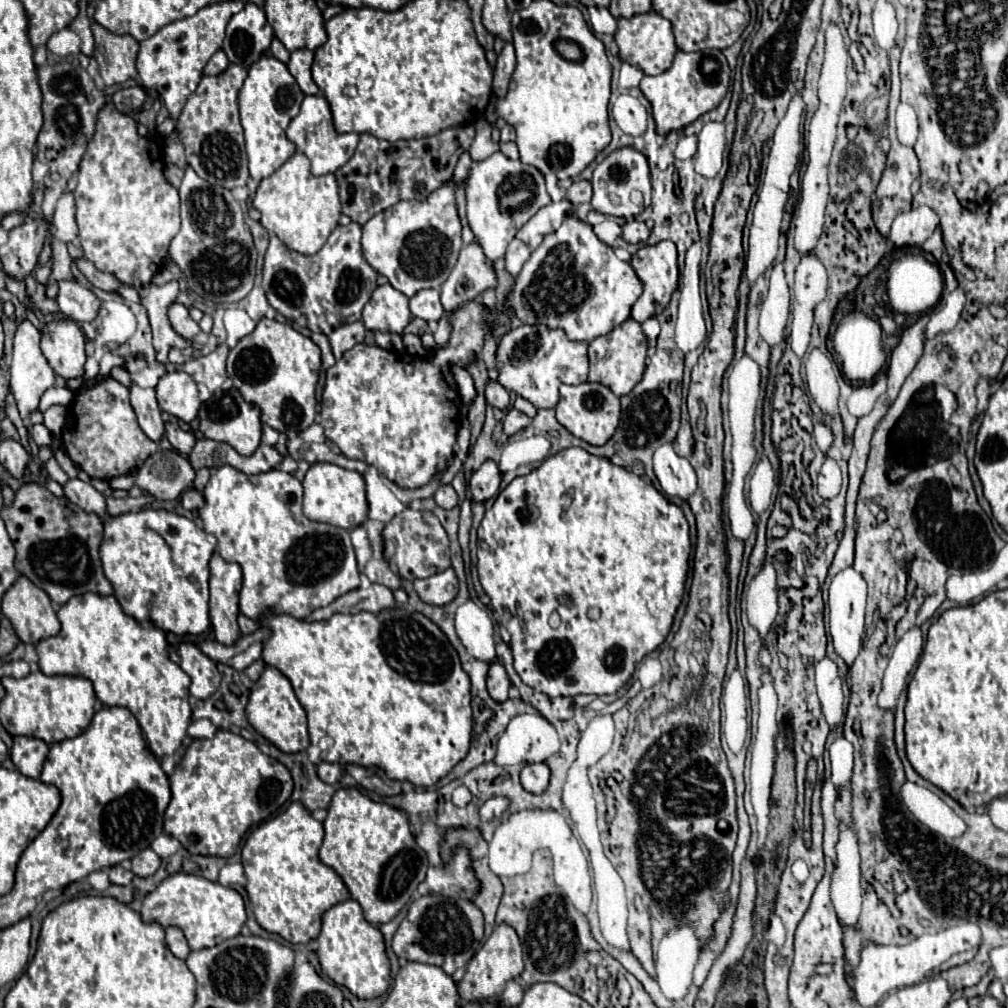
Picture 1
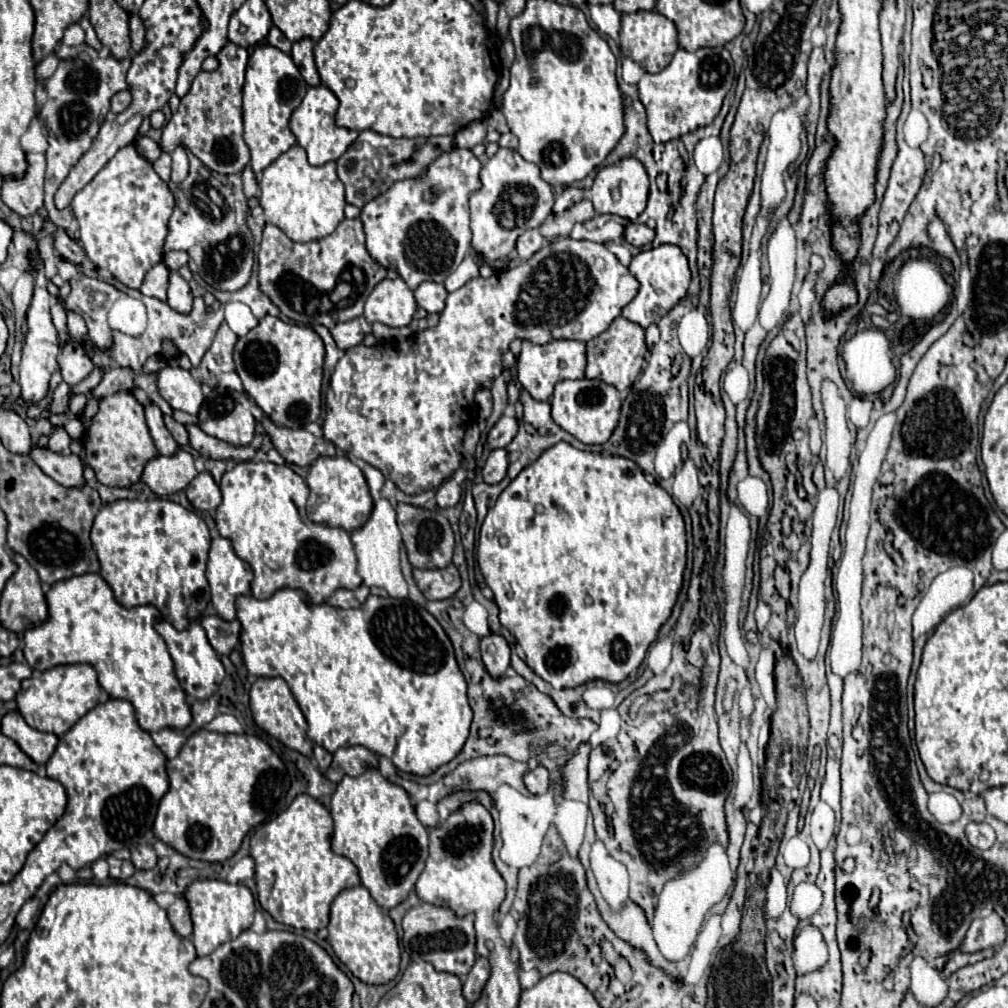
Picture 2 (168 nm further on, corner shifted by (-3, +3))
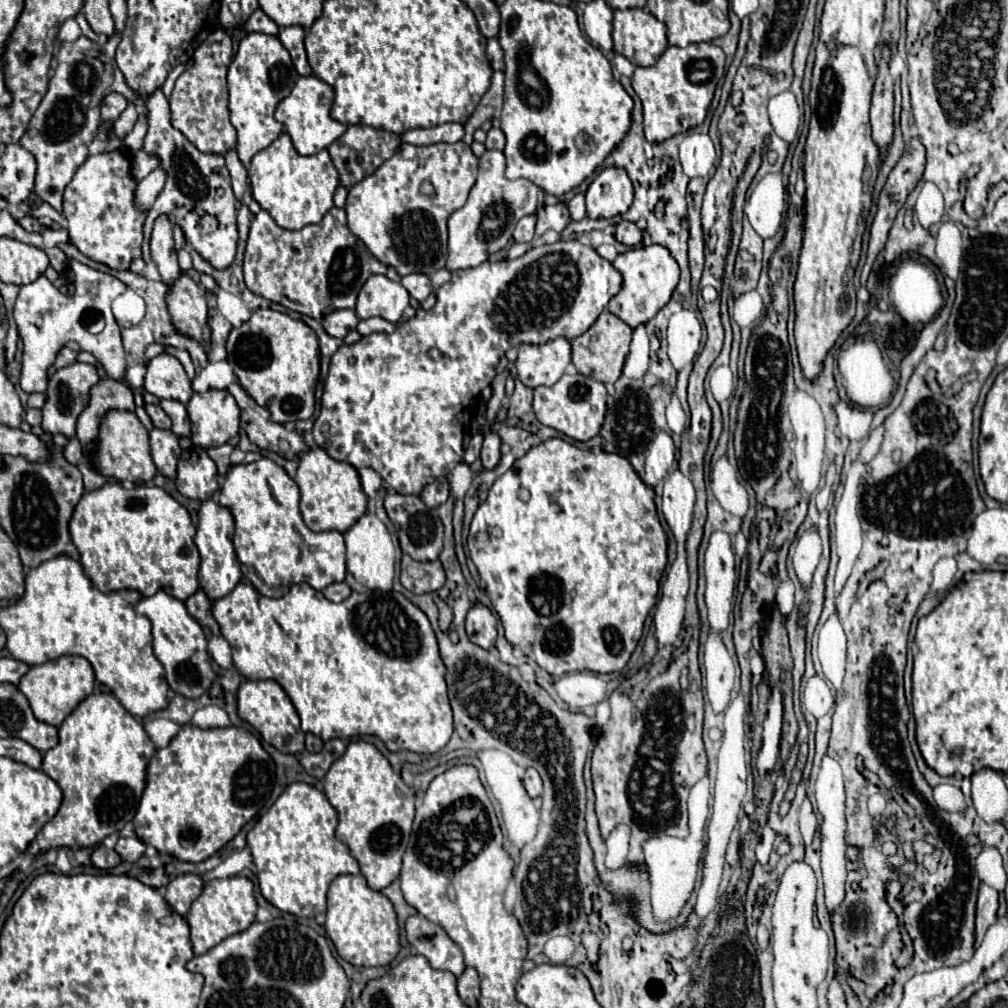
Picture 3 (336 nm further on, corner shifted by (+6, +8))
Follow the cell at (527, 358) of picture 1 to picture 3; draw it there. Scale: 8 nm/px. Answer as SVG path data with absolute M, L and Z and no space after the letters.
M558 337L544 345L520 345L516 369L518 377L528 387L554 385L570 363L570 341Z

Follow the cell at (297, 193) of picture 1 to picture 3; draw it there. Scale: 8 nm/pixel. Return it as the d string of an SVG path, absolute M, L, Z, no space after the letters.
M288 133L278 135L266 149L258 151L250 163L252 197L266 209L282 229L302 229L312 223L320 223L332 209L332 195L338 187L338 171L328 155L320 151L316 155L300 155Z

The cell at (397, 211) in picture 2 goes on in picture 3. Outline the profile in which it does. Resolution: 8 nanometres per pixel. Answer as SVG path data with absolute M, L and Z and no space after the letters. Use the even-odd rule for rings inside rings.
M434 143L434 145L402 145L400 151L388 161L384 161L372 175L364 177L360 183L348 189L346 197L346 215L348 215L348 227L350 231L364 241L368 251L384 265L394 267L398 275L408 273L424 273L434 275L446 265L448 255L448 231L446 221L452 211L460 209L470 189L476 183L476 171L478 171L478 157L472 153L472 149L464 143ZM424 181L430 181L434 187L434 195L426 197L420 193L420 185Z

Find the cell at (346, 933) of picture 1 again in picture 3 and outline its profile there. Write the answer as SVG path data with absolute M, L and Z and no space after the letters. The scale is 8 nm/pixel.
M338 875L328 889L326 933L332 939L340 957L352 965L378 967L388 965L400 951L400 929L392 901L382 893L368 887L364 875Z

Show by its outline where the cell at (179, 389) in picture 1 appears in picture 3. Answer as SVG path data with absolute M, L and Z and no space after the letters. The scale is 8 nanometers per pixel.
M162 353L148 361L144 389L160 399L176 399L182 403L188 403L192 395L190 377L186 375L180 361L168 353Z

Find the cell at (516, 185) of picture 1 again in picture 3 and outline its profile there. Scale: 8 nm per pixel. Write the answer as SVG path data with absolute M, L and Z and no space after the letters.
M484 151L484 155L480 157L480 169L478 169L478 177L474 187L470 189L468 201L462 209L454 211L448 217L448 261L446 261L446 269L448 271L458 271L458 269L468 269L468 267L478 267L480 263L484 263L488 259L488 255L504 249L504 245L508 245L514 225L526 217L532 215L536 209L536 195L538 195L538 187L528 181L528 179L506 179L504 175L506 171L506 157L502 151Z

